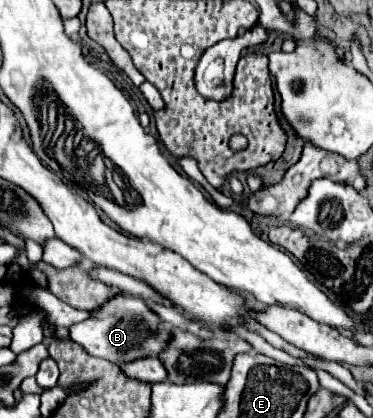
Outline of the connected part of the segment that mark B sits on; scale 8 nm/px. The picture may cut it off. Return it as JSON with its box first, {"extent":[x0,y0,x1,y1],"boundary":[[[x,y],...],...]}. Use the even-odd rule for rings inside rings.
{"extent":[70,292,172,364],"boundary":[[[120,292],[114,298],[106,300],[100,308],[90,310],[88,320],[72,324],[70,326],[70,340],[80,344],[90,356],[98,356],[98,358],[104,358],[104,360],[114,362],[114,364],[128,364],[128,362],[134,362],[134,360],[140,360],[146,356],[158,356],[170,344],[172,334],[168,330],[158,330],[158,318],[142,298],[134,298],[132,294]]]}

